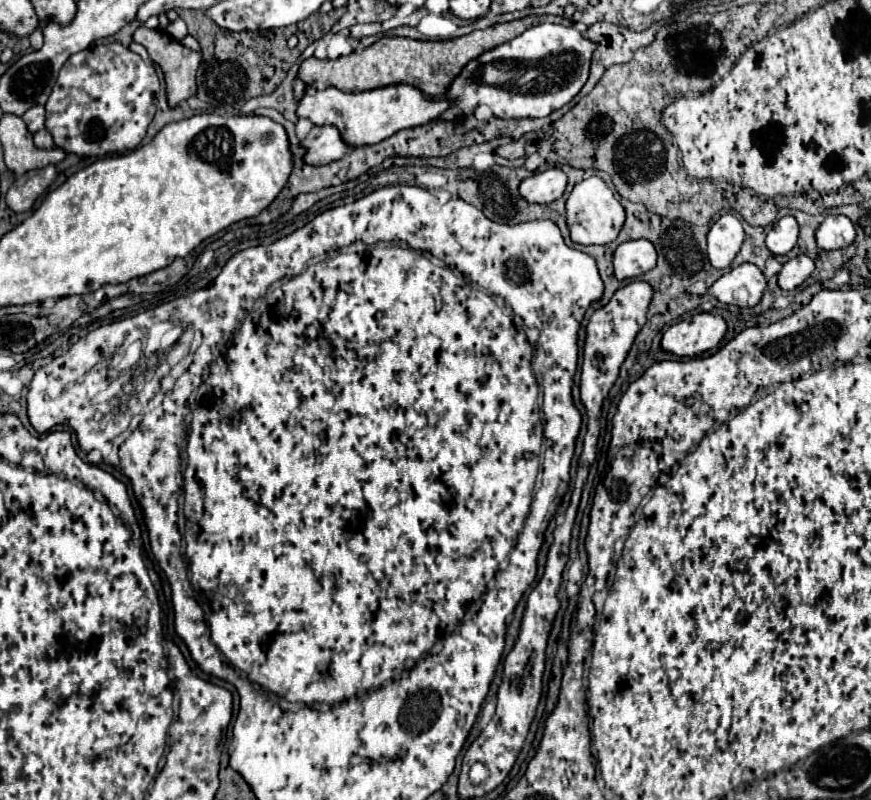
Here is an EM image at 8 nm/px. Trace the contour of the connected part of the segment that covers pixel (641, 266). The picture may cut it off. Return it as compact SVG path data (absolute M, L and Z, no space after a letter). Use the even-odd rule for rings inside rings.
M629 240L617 246L615 256L613 256L613 266L615 266L615 278L617 280L627 280L627 278L637 278L651 268L655 268L657 254L655 246L649 240Z

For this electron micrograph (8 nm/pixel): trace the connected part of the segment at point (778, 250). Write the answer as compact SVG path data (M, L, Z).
M783 216L777 224L773 224L771 232L767 234L767 248L775 256L787 254L795 244L799 236L799 224L793 216Z

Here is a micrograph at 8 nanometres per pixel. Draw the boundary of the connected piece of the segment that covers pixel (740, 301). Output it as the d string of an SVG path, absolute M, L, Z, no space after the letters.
M741 264L723 274L713 286L711 294L723 304L735 304L739 308L753 308L759 304L767 280L755 264Z

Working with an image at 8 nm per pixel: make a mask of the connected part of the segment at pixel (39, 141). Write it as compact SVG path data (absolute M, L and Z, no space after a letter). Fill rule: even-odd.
M45 128L39 130L39 132L35 132L35 134L33 134L33 140L35 140L35 146L37 146L37 148L45 148L45 150L55 148L55 142L53 142L51 134L49 134Z

